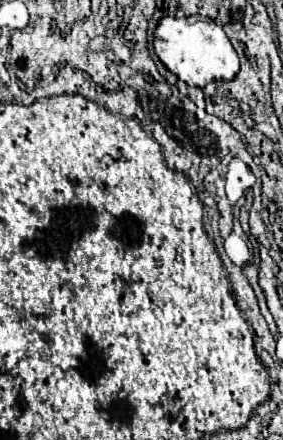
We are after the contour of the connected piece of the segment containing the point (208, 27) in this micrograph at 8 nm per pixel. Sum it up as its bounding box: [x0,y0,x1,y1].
[154,16,240,88]

